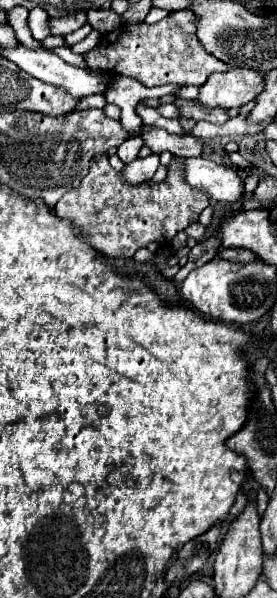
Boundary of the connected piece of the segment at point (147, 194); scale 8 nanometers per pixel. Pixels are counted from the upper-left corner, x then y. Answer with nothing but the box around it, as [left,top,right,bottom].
[54,153,210,259]

